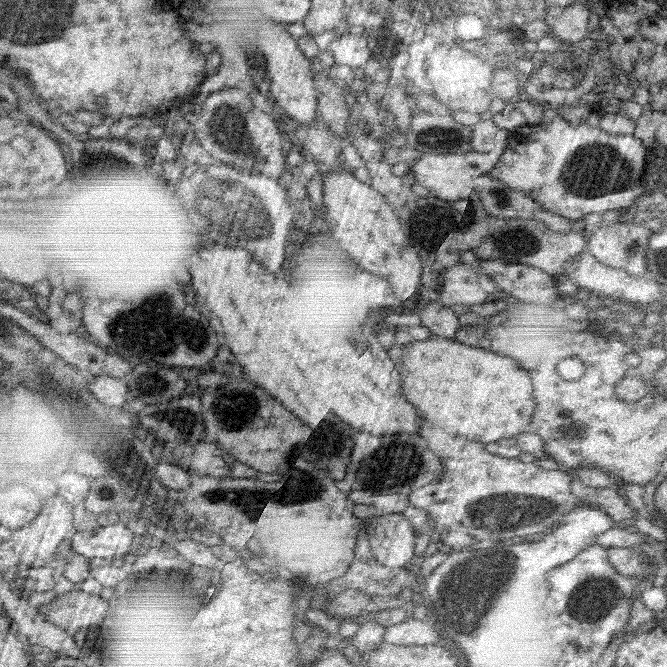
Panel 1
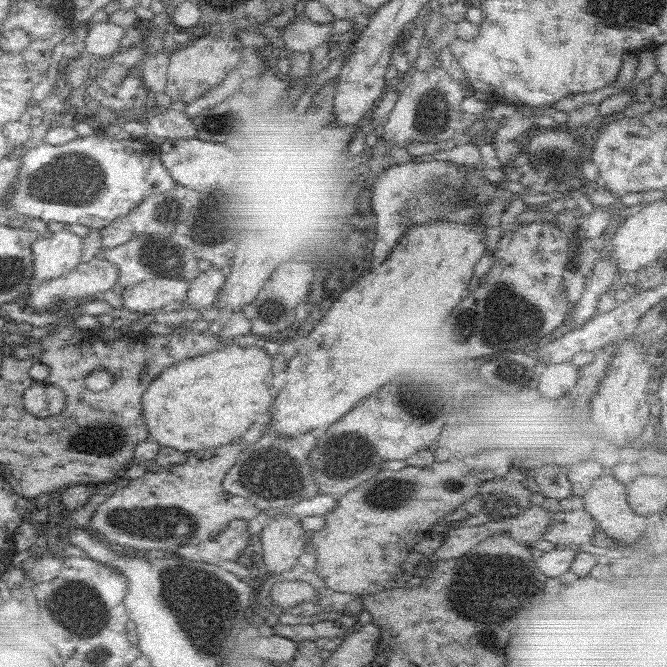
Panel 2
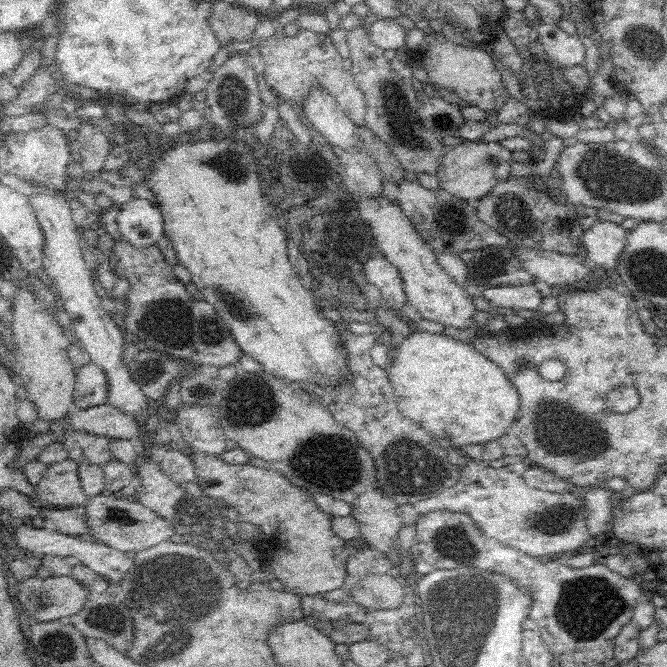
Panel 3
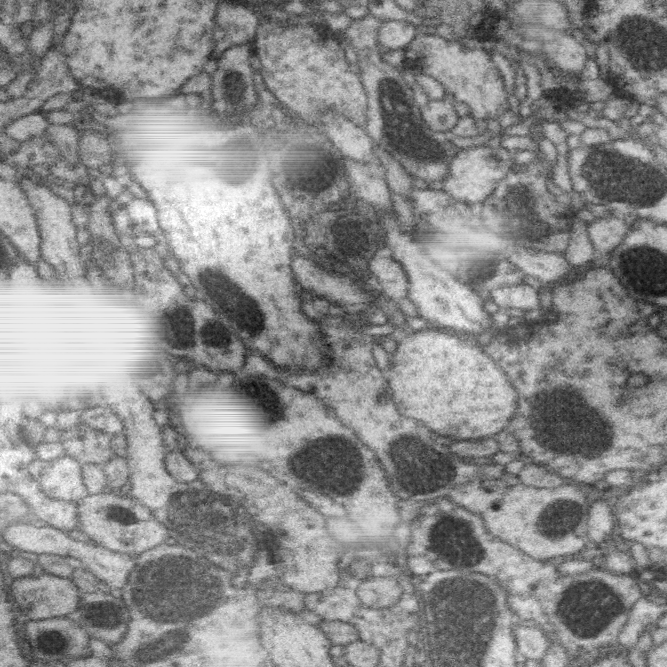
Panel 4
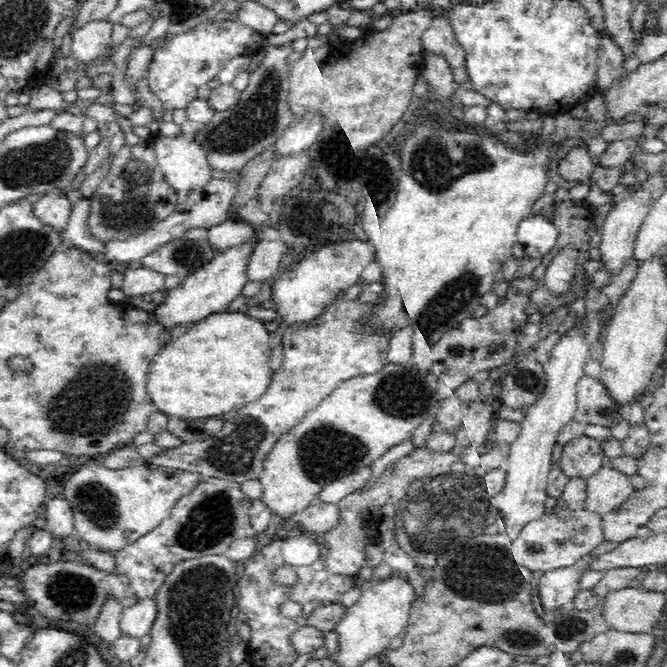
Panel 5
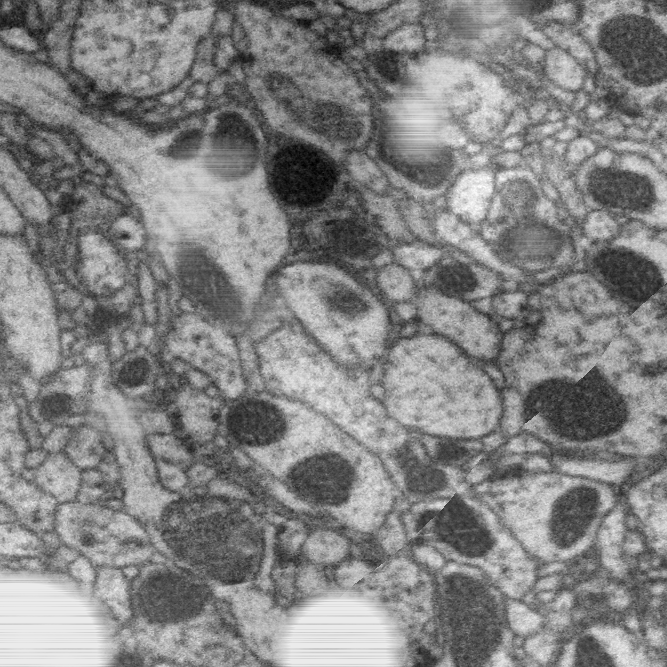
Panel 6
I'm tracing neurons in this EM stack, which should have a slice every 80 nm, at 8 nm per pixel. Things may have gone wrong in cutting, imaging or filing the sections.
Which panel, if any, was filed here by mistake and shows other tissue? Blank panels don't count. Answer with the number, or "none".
none

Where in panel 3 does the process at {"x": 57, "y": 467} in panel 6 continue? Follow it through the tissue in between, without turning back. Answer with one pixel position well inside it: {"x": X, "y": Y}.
{"x": 60, "y": 488}

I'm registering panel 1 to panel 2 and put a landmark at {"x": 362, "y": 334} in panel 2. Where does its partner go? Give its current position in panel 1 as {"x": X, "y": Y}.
{"x": 297, "y": 346}

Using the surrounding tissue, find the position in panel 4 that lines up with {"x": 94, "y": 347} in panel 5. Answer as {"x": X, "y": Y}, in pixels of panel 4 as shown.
{"x": 566, "y": 363}

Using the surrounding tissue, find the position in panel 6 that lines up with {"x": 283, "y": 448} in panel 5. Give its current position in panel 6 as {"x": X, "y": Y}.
{"x": 369, "y": 473}

